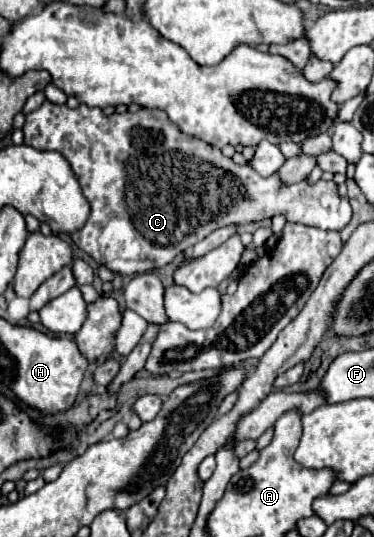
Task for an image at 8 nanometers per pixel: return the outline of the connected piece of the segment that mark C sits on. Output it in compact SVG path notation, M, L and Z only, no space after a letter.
M43 102L41 108L27 116L23 126L25 146L37 150L55 150L65 156L77 174L83 194L89 200L93 212L87 224L71 234L71 240L89 254L99 266L109 268L113 274L135 276L155 268L163 268L187 248L201 242L207 234L223 226L243 226L283 214L287 222L315 226L321 230L341 230L351 220L351 206L347 198L337 194L335 182L319 180L309 184L307 180L285 184L275 172L269 178L259 176L249 164L239 166L231 158L223 156L219 148L183 134L169 116L155 108L141 108L139 112L105 116L101 108L89 108L79 104L75 110L51 102Z

